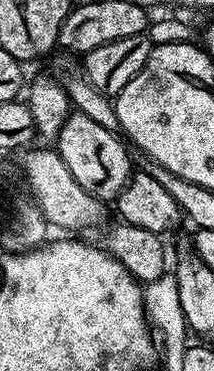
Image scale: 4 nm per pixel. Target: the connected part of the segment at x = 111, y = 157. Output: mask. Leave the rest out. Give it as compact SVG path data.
M70 113L58 132L55 149L63 164L67 164L67 172L71 172L71 176L75 176L75 180L91 192L91 196L100 198L106 204L117 199L135 173L131 154L129 158L130 147L114 131L103 128L103 124L95 124L91 116Z

